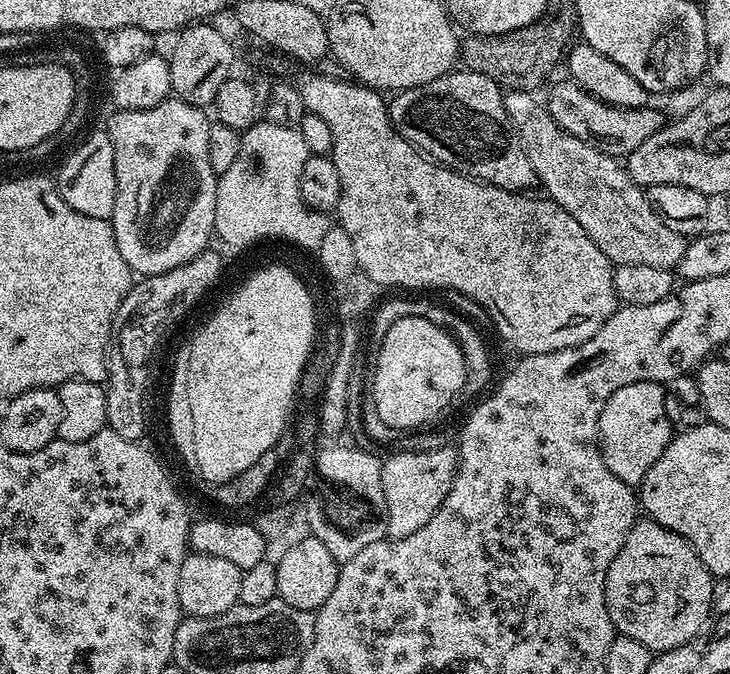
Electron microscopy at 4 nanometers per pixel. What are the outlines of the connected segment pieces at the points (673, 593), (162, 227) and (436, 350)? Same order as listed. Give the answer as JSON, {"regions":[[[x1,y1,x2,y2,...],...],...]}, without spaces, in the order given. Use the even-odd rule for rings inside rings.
{"regions":[[[647,518,637,519,635,526,630,530,630,534,626,534,626,542,622,542,622,550,618,550,618,558,614,558,614,562,610,562,610,570,606,574,606,606,610,610,613,629,621,636,629,636,638,642,642,642,642,646,649,648,653,654,659,654,666,650,674,650,678,646,682,646,696,636,701,635,701,633,705,631,706,625,709,623,712,615,713,595,714,577,712,573,708,571,708,567,702,562,702,558,698,558,696,551,694,551,682,537,674,534,674,530,666,530,666,526,662,526,658,522]],[[169,98,158,102,158,106,150,106,150,110,117,111,112,125,107,125,106,131,111,136,114,146,114,174,116,175,116,197,114,198,114,210,110,217,110,223,114,230,114,238,118,242,118,251,122,253,122,258,126,258,126,266,132,269,137,277,163,274,168,270,174,270,175,267,183,266,195,256,205,252,205,249,213,243,216,230,216,182,218,174,214,170,210,170,208,146,212,124,204,112,207,111,203,107,185,100]],[[407,316,390,326,386,330,386,338,378,342,380,353,376,356,376,373,372,376,372,391,370,397,377,407,378,415,386,422,399,430,416,430,427,420,432,420,456,395,464,383,464,359,462,350,454,342,449,332,444,332,434,322,417,316]]]}

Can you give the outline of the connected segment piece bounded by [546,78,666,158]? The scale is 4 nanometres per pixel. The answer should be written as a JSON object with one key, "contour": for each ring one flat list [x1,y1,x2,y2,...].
{"contour":[[563,78,548,92,546,107,550,118,558,122,566,134,574,134,574,138,582,138,590,146,605,152,607,156,617,158,627,157,634,150,634,146,642,146,650,134,664,127,666,117,655,106,647,108,619,108,610,106,598,98,594,98,582,86,578,86,571,78]]}

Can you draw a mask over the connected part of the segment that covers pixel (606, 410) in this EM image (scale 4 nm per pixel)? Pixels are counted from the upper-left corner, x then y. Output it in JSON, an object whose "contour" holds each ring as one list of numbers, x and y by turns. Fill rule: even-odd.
{"contour":[[634,382,614,390,610,402,602,406,600,415,600,453,610,470,622,482,638,486,646,478,646,470,662,458,666,446,672,441,674,429,666,418,664,405,665,385,654,382]]}

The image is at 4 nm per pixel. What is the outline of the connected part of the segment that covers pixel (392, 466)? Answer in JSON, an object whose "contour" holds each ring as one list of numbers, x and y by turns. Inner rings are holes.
{"contour":[[451,446,430,449,425,452,396,450,389,460,385,459,381,463,382,494,386,498,388,536,391,539,406,538,422,530,422,526,426,526,426,522,434,518,446,494,450,494,450,486,456,476,457,463,457,449]]}

